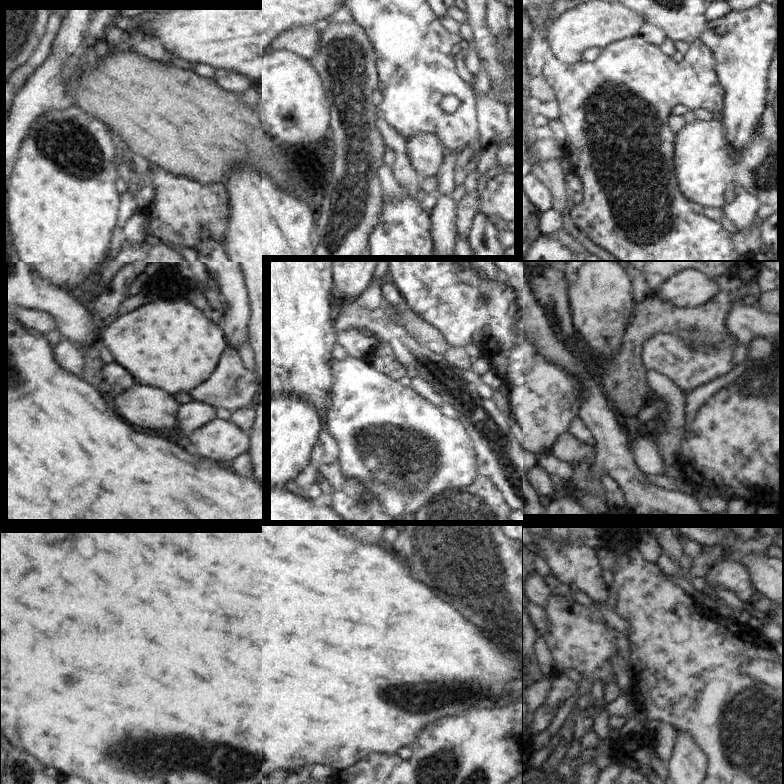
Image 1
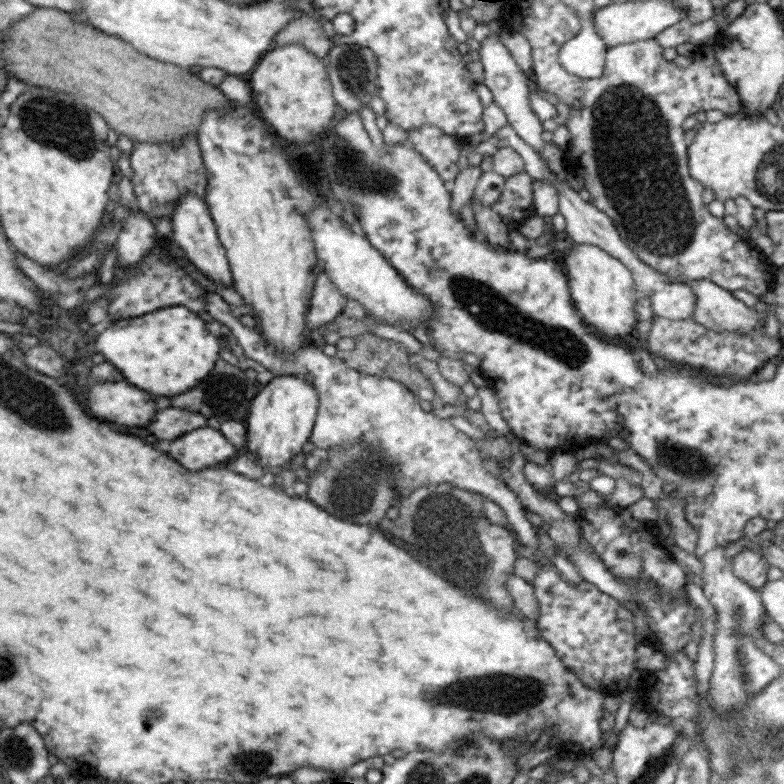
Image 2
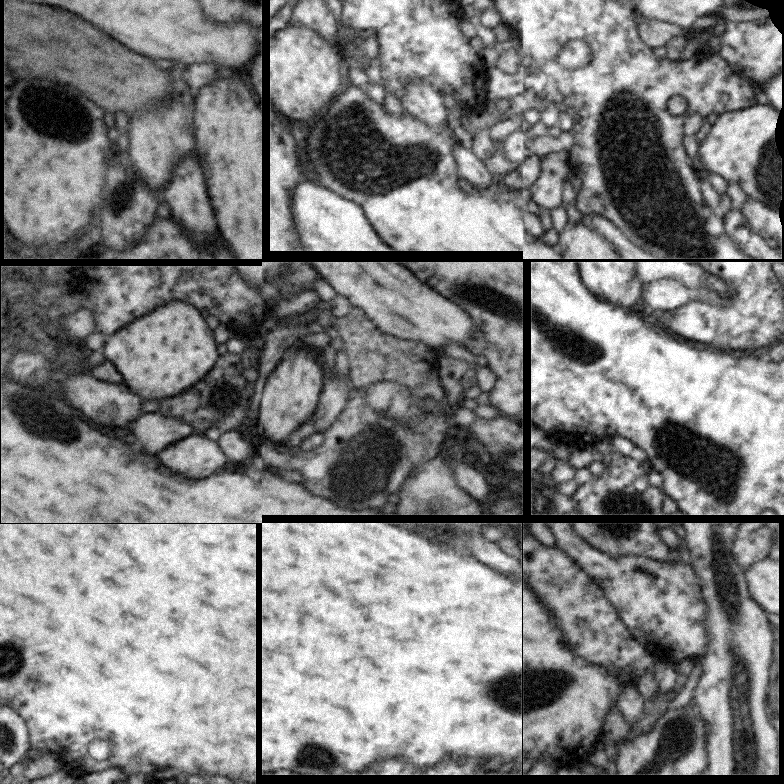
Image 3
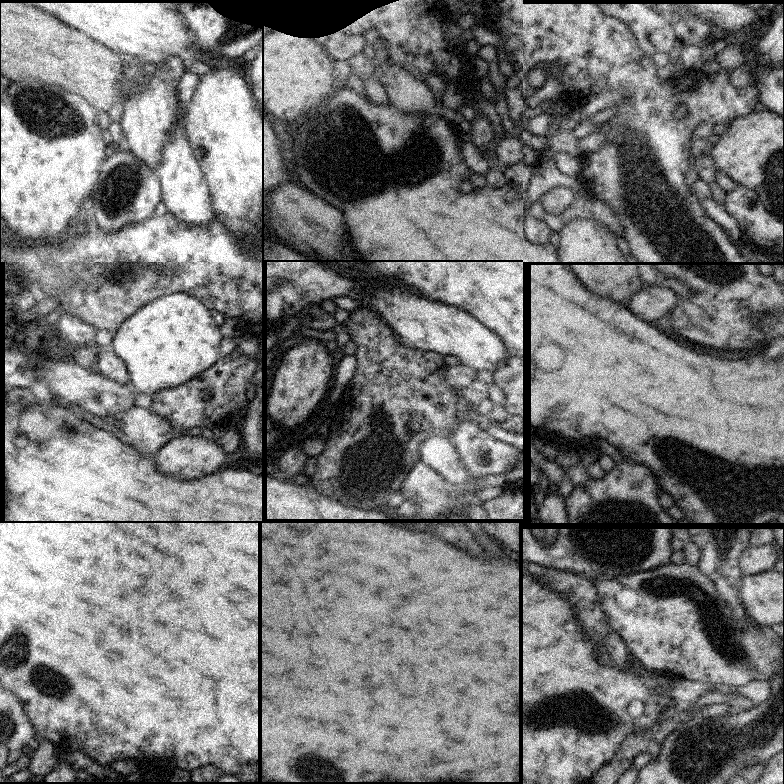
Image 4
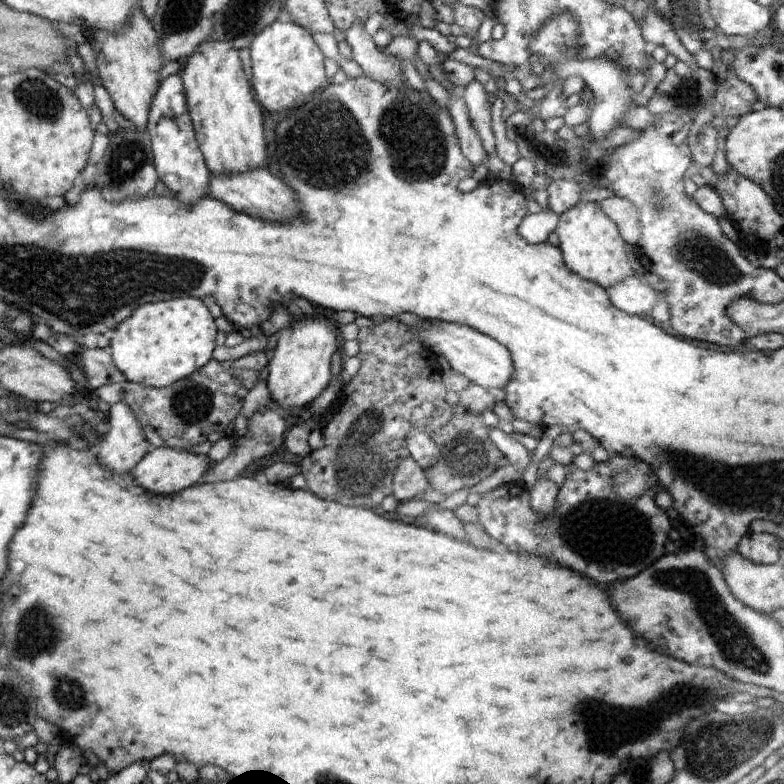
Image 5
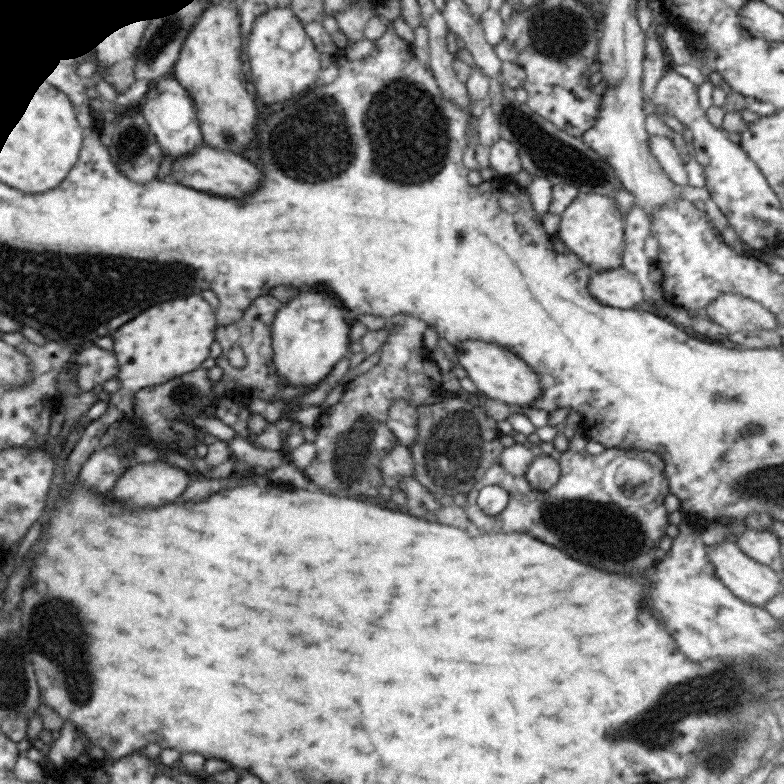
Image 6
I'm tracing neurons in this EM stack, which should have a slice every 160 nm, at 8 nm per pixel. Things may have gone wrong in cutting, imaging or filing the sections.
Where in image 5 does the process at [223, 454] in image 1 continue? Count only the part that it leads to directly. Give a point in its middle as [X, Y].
[166, 471]

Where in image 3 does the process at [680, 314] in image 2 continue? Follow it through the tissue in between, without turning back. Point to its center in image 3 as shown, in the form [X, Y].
[667, 296]

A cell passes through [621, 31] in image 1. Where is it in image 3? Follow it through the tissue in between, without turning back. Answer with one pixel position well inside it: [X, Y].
[681, 4]

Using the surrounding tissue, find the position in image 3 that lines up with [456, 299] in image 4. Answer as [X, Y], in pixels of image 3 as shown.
[450, 295]

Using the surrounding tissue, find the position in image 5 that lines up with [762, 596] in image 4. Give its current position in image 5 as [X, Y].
[763, 590]

